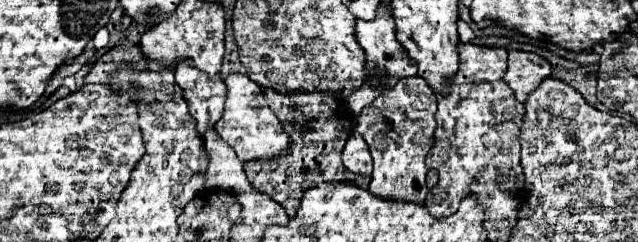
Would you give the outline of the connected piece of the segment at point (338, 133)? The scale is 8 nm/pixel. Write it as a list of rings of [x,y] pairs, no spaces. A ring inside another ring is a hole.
[[[265,89],[265,99],[277,119],[283,123],[287,135],[291,135],[291,153],[285,153],[273,161],[257,161],[245,163],[245,173],[249,183],[275,199],[279,205],[285,207],[287,215],[297,215],[297,207],[301,203],[301,195],[319,183],[355,183],[361,189],[369,189],[369,177],[355,175],[345,169],[341,163],[341,151],[345,141],[353,131],[353,113],[345,109],[341,101],[329,97],[327,93],[295,93],[293,97],[285,97],[273,89]]]

